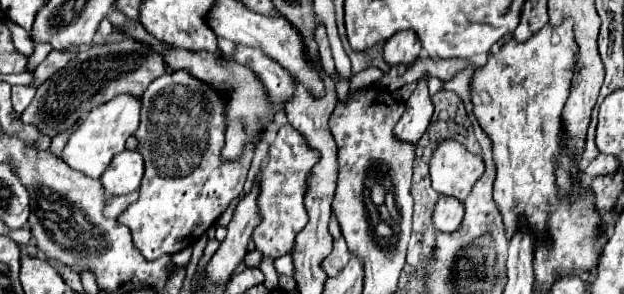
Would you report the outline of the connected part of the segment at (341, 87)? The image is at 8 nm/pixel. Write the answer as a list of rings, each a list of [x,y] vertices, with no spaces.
[[[337,72],[331,76],[335,82],[336,92],[339,101],[345,102],[348,97],[350,81],[339,78]]]

